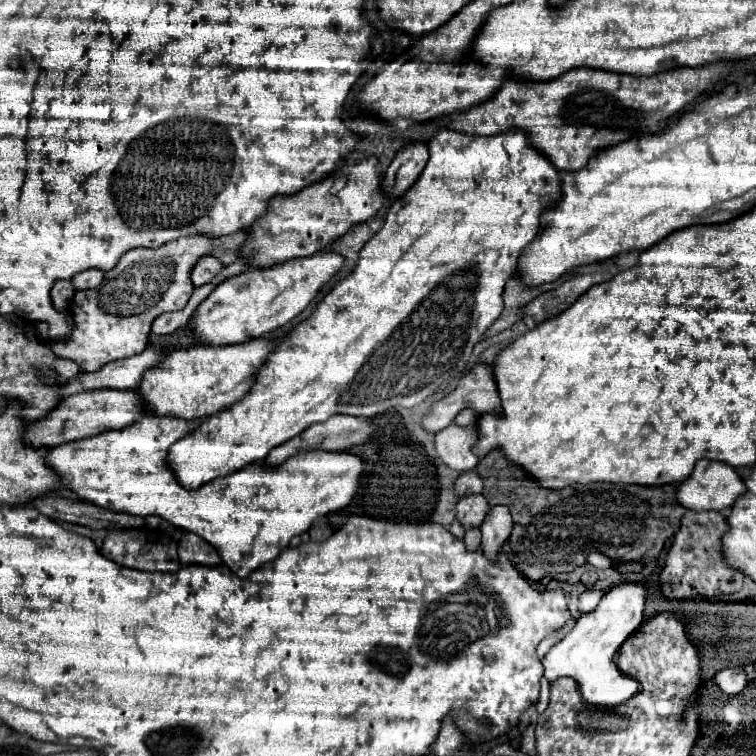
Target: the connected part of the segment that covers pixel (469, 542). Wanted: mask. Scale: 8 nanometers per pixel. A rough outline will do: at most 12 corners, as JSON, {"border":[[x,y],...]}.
{"border":[[480,530],[466,532],[464,544],[470,552],[480,548]]}

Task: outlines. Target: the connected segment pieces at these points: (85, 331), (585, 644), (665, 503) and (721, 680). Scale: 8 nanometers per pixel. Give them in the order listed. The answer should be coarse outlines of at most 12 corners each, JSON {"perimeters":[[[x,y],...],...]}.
{"perimeters":[[[206,236],[134,248],[74,294],[74,330],[50,342],[96,372],[140,354],[182,310]],[[626,582],[542,660],[544,678],[570,676],[588,704],[638,692],[614,662],[640,626],[646,588]],[[500,450],[474,472],[510,508],[532,582],[598,550],[652,564],[686,508],[674,484],[544,490]],[[738,666],[718,670],[714,682],[724,694],[736,696],[748,686]]]}

